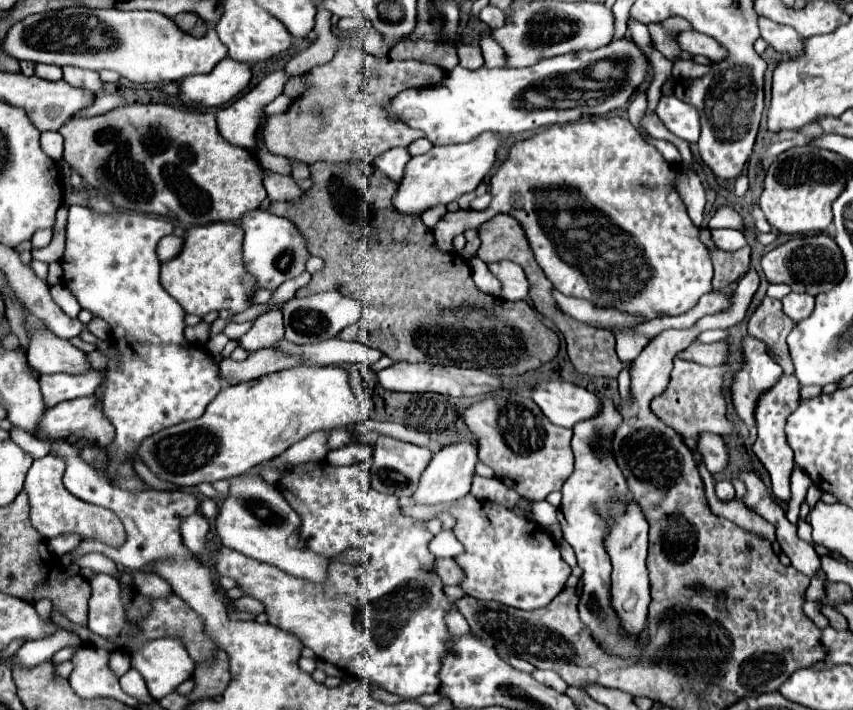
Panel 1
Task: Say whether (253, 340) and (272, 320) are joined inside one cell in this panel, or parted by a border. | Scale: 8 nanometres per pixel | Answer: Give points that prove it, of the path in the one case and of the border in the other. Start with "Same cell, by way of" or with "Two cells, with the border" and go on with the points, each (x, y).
Same cell, by way of (260, 327)

